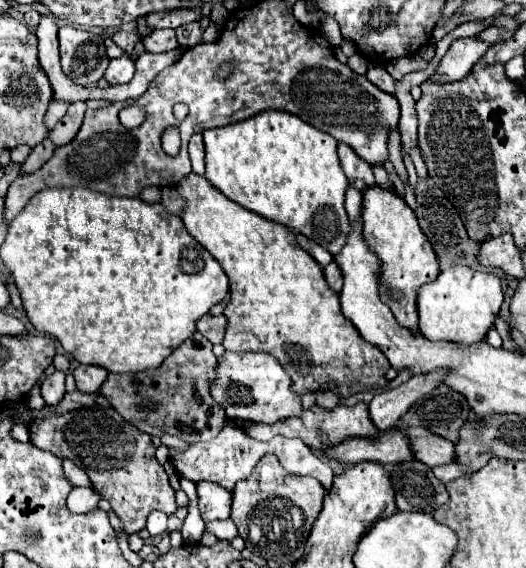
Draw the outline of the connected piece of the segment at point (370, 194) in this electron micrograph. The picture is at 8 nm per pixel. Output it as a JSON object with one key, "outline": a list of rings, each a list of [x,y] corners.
{"outline":[[[367,186],[361,202],[361,236],[369,244],[371,252],[379,258],[379,296],[389,306],[401,326],[417,330],[417,290],[419,286],[433,282],[439,276],[437,256],[421,232],[413,210],[395,192],[381,186]]]}

